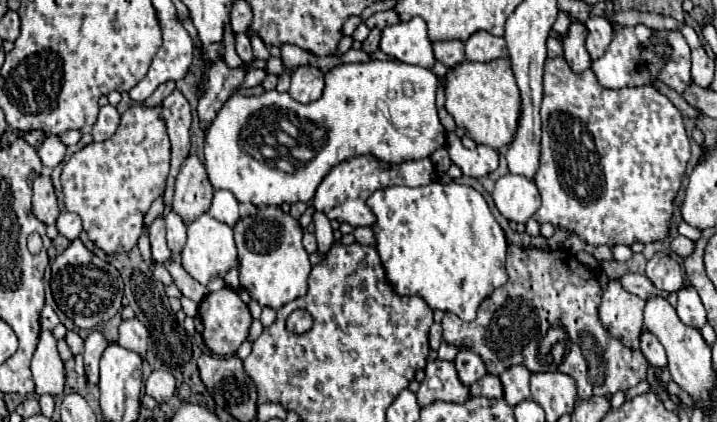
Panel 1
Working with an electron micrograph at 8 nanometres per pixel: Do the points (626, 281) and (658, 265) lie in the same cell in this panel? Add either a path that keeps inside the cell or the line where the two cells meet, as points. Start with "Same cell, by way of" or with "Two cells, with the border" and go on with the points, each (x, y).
Two cells, with the border (645, 274), (645, 276), (648, 277), (648, 279), (650, 279), (650, 281), (652, 281), (652, 283), (659, 290), (668, 292), (669, 294)

